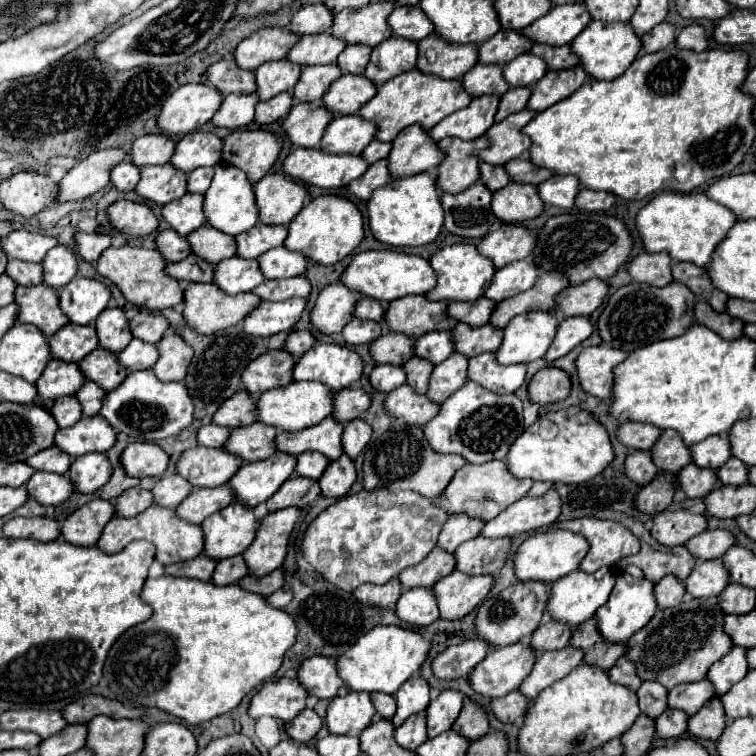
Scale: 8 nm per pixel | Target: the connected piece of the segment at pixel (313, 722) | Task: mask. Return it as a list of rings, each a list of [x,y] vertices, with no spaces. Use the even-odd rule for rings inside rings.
[[[302,710],[300,716],[296,716],[294,720],[290,720],[286,724],[286,734],[292,738],[292,740],[298,740],[298,742],[310,742],[316,732],[322,728],[322,718],[314,712],[314,710]]]

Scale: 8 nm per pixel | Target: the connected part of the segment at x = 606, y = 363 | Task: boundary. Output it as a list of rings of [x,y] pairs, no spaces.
[[[604,344],[584,348],[576,358],[576,370],[580,386],[586,394],[596,398],[612,396],[612,368],[626,358],[626,352],[612,350]]]

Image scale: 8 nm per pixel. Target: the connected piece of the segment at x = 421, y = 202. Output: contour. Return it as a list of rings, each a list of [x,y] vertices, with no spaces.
[[[422,172],[416,176],[392,180],[388,186],[376,188],[366,202],[366,214],[372,236],[390,248],[412,248],[432,242],[438,236],[444,220],[434,174]]]

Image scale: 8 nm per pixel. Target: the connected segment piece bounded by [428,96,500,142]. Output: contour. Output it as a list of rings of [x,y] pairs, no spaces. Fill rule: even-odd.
[[[480,96],[474,98],[466,108],[446,116],[440,124],[436,124],[428,134],[432,140],[442,138],[460,138],[460,140],[476,140],[480,138],[494,122],[494,114],[498,108],[498,96]]]

